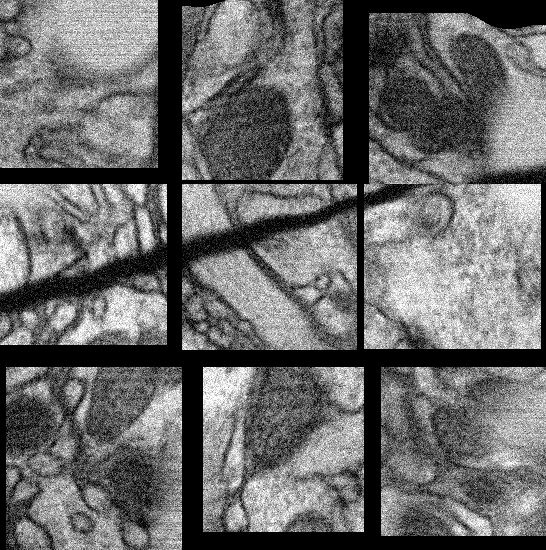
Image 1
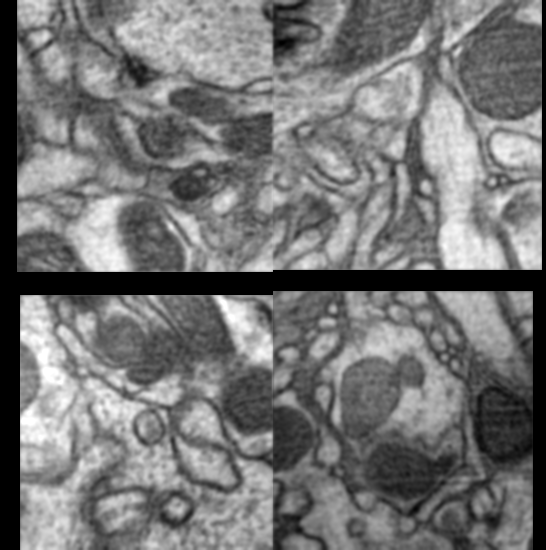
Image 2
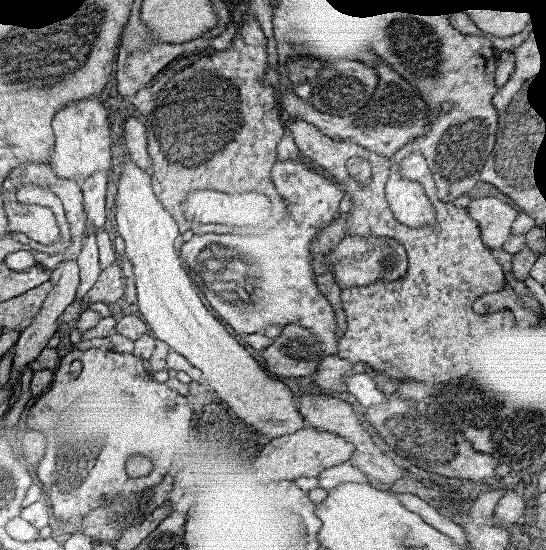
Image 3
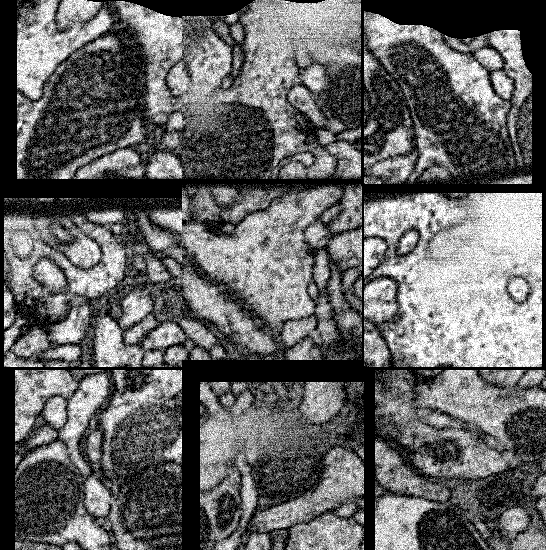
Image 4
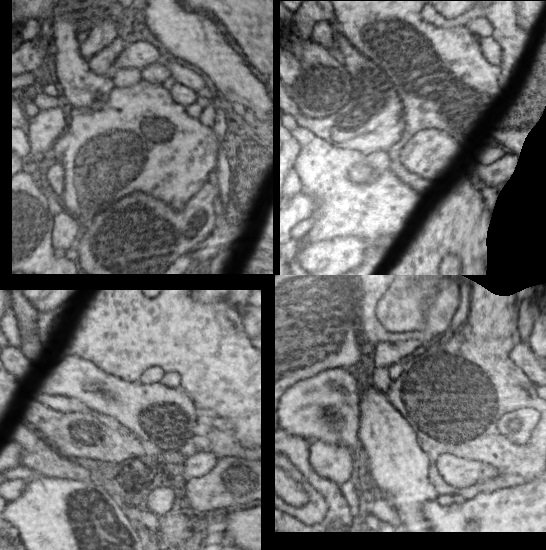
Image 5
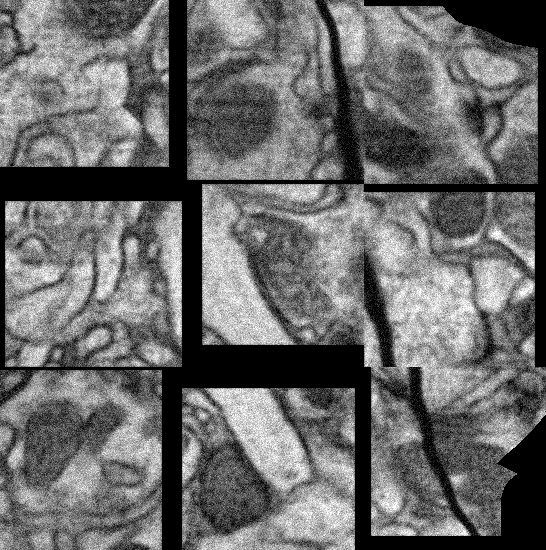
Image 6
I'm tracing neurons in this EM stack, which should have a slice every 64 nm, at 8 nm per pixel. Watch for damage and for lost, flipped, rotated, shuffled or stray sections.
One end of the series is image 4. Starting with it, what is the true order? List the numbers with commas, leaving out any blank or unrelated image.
4, 5, 2, 1, 3, 6

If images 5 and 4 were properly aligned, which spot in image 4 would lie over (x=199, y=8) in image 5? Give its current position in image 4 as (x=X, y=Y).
(x=219, y=271)

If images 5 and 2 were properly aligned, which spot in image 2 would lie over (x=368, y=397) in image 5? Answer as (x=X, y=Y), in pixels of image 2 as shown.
(x=429, y=83)

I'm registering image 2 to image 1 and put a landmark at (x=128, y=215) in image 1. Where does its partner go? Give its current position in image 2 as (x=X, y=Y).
(x=388, y=174)

